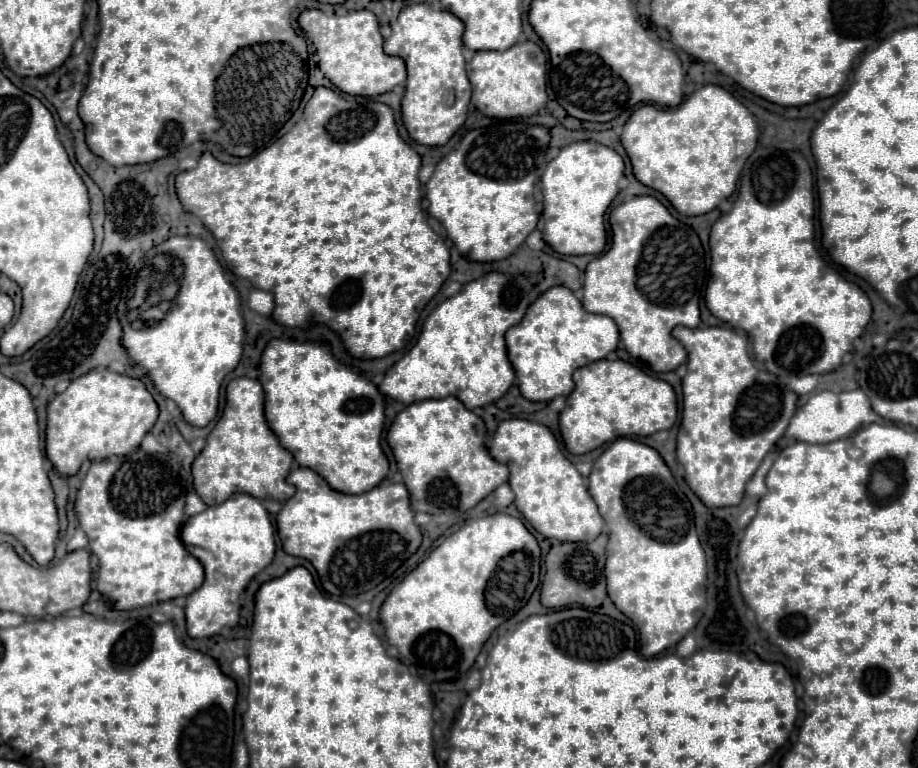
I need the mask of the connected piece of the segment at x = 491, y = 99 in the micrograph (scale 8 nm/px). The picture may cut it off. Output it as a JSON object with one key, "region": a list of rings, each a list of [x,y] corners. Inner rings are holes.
{"region":[[[518,42],[504,52],[476,52],[466,68],[472,84],[472,102],[490,118],[528,118],[548,100],[546,56],[534,42]]]}

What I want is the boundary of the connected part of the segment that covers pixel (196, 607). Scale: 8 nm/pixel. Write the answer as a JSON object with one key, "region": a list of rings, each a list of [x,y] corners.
{"region":[[[234,494],[226,502],[190,516],[182,528],[182,540],[206,570],[204,584],[186,600],[188,634],[202,638],[220,634],[224,626],[236,626],[240,620],[240,594],[272,562],[276,552],[274,526],[268,510],[250,494]]]}

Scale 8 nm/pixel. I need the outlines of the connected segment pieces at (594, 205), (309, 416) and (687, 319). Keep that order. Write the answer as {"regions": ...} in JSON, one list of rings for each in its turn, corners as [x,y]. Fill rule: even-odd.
{"regions":[[[[586,140],[562,148],[558,158],[554,158],[542,174],[544,240],[560,254],[600,254],[606,248],[608,236],[604,214],[620,192],[618,182],[622,176],[622,156],[600,142]]],[[[270,340],[264,354],[262,354],[262,360],[260,360],[260,382],[264,382],[264,392],[266,392],[266,420],[270,424],[270,428],[276,432],[276,436],[280,438],[282,446],[288,448],[292,454],[294,454],[294,460],[300,464],[300,466],[306,466],[306,468],[314,468],[314,472],[318,472],[334,490],[338,492],[346,492],[346,494],[362,494],[362,492],[368,492],[370,488],[376,488],[384,476],[388,474],[390,470],[390,462],[380,446],[380,438],[382,438],[382,430],[384,430],[384,394],[370,382],[366,380],[362,374],[358,372],[352,372],[348,370],[344,364],[340,364],[332,352],[330,352],[330,346],[328,342],[292,342],[292,340]]],[[[636,196],[634,200],[628,200],[628,202],[622,202],[620,206],[616,206],[612,210],[612,214],[610,214],[610,226],[612,226],[612,232],[614,232],[612,234],[612,248],[608,252],[600,254],[598,258],[594,258],[588,264],[588,268],[584,272],[584,288],[582,288],[584,290],[584,298],[582,298],[582,304],[584,304],[584,308],[588,312],[610,316],[618,324],[618,328],[620,328],[620,340],[624,342],[624,346],[626,346],[626,350],[630,352],[632,358],[646,362],[654,372],[672,372],[680,364],[684,364],[686,362],[686,356],[688,356],[688,352],[684,350],[684,346],[672,336],[674,326],[680,326],[682,324],[682,326],[688,326],[688,328],[698,328],[698,324],[700,324],[700,298],[704,294],[706,276],[708,276],[708,264],[704,260],[704,254],[702,254],[702,242],[700,242],[698,234],[690,226],[686,226],[680,220],[676,220],[668,212],[668,208],[658,198],[654,198],[654,196]]]]}

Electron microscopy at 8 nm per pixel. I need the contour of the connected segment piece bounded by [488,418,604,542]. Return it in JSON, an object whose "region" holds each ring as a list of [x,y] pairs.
{"region":[[[522,418],[504,420],[500,422],[488,450],[494,460],[508,462],[510,486],[516,494],[514,504],[540,534],[562,542],[588,542],[596,540],[604,530],[604,518],[588,492],[586,480],[564,456],[548,426]]]}

